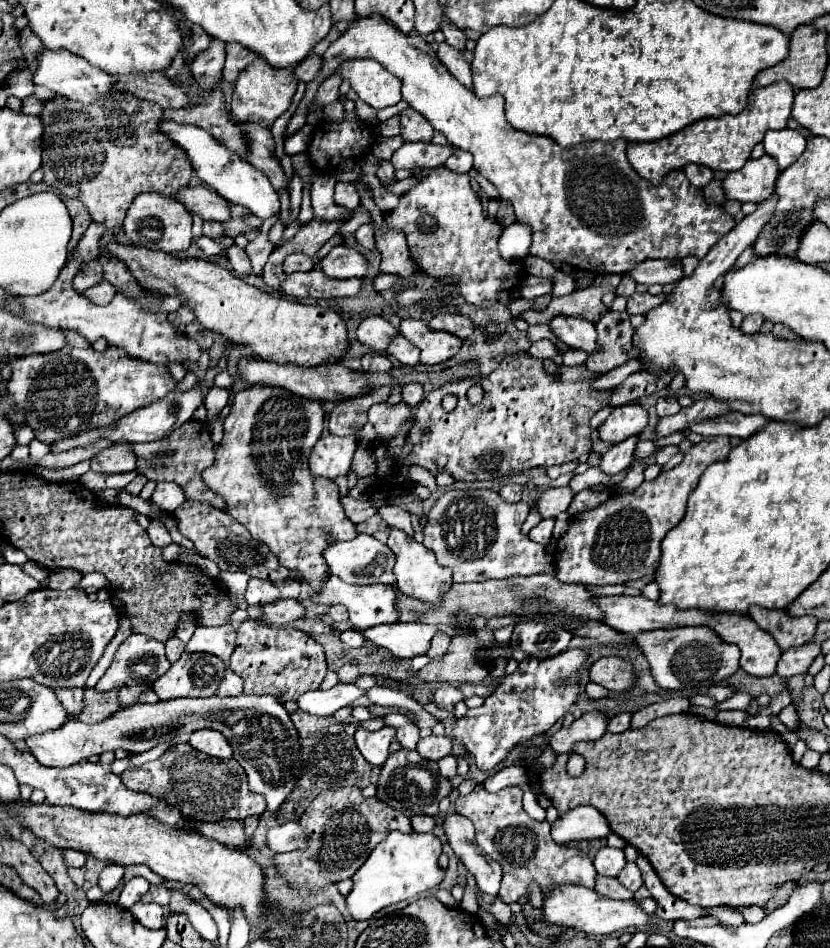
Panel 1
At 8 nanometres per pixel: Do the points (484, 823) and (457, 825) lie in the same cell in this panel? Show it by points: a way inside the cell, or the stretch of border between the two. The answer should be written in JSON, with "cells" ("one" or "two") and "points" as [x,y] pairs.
{"cells":"two","points":[[456,813],[465,816],[465,818],[473,822],[478,847],[487,856],[490,856],[501,865],[502,880],[497,895]]}

